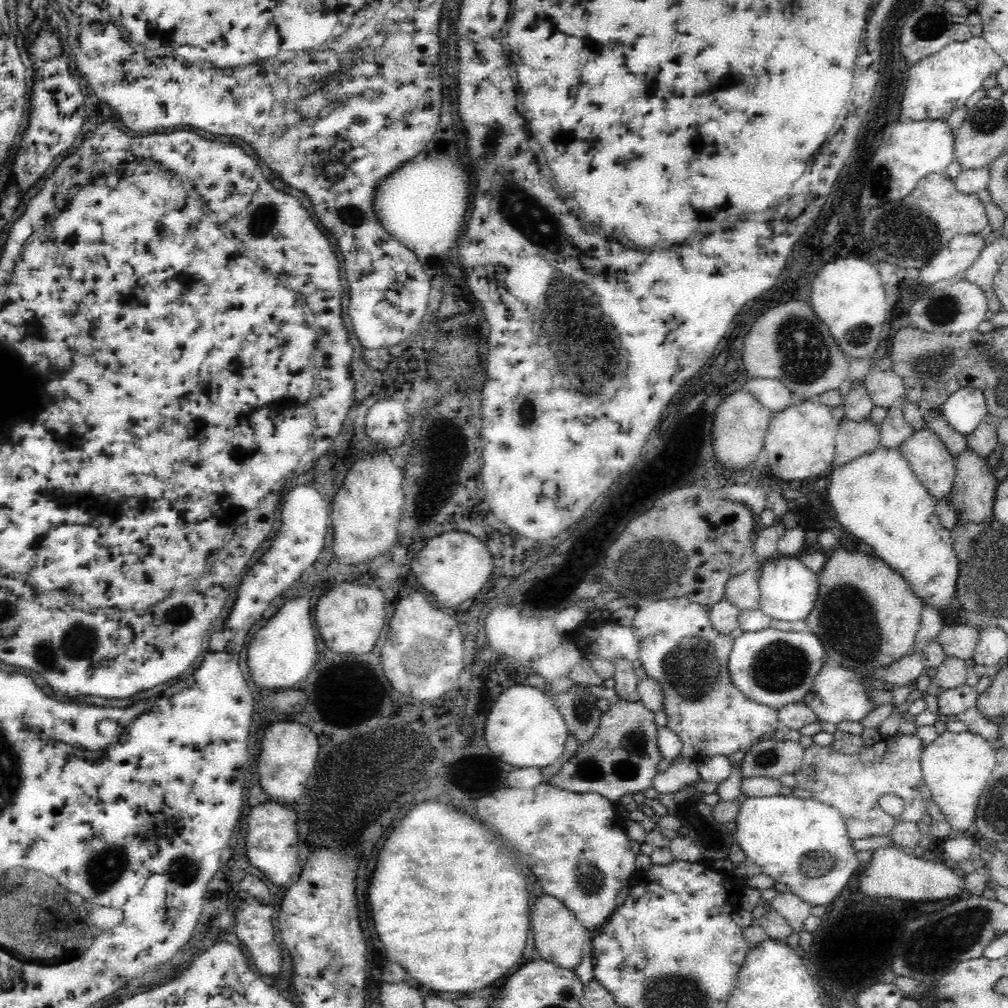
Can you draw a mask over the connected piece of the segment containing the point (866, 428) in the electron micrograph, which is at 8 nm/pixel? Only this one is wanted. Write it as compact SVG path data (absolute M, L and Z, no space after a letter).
M842 418L835 438L835 458L833 466L839 468L854 461L861 455L879 448L880 427L869 418L854 422Z

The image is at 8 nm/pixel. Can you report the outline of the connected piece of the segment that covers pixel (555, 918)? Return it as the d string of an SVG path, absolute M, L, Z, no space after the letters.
M542 894L534 908L532 908L532 930L534 931L535 947L542 959L552 961L554 964L575 970L583 955L586 944L586 932L584 926L574 917L574 914L564 906L558 898L552 898L548 894Z

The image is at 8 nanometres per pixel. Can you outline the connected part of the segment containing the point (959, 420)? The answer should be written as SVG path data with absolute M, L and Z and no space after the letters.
M972 385L953 392L940 409L942 419L964 437L974 432L982 421L989 419L984 393Z

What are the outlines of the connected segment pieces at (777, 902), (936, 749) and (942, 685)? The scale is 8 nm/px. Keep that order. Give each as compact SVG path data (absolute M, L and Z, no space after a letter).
M777 892L771 900L771 908L786 918L792 926L793 932L800 934L804 931L804 920L811 916L812 906L804 902L799 896L789 892Z
M945 732L938 734L932 744L924 747L920 756L922 782L931 790L931 800L936 802L944 820L957 833L969 833L976 818L978 798L986 786L996 764L995 749L980 734Z
M946 656L946 660L938 666L931 679L930 685L926 689L930 701L934 700L944 690L952 690L965 684L969 676L969 670L964 660L956 656Z

